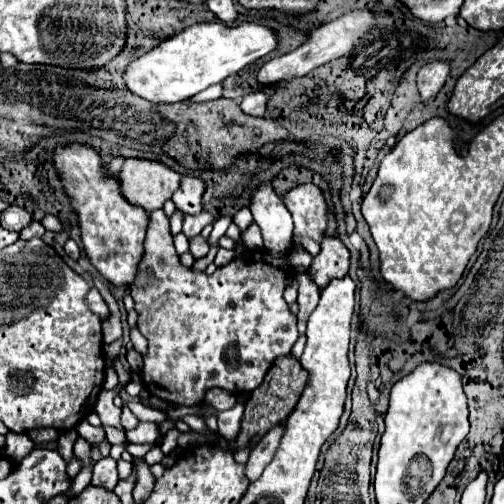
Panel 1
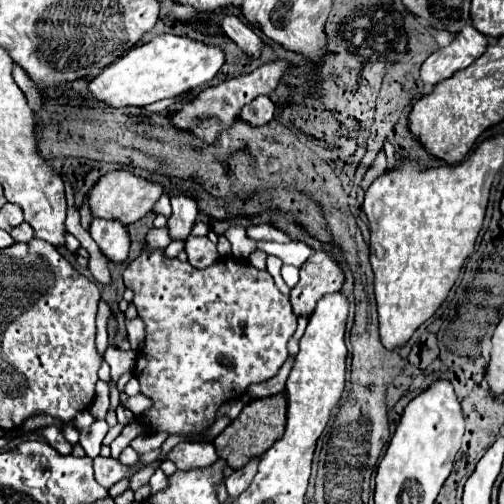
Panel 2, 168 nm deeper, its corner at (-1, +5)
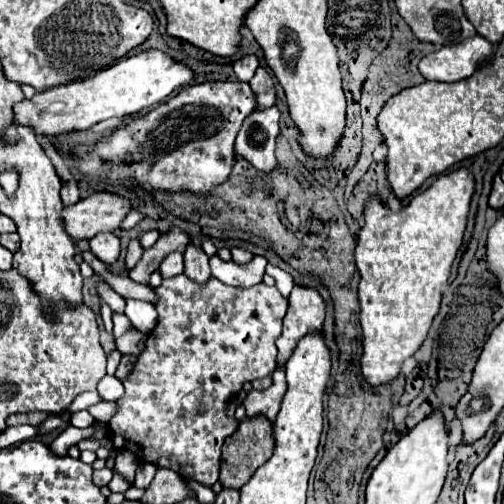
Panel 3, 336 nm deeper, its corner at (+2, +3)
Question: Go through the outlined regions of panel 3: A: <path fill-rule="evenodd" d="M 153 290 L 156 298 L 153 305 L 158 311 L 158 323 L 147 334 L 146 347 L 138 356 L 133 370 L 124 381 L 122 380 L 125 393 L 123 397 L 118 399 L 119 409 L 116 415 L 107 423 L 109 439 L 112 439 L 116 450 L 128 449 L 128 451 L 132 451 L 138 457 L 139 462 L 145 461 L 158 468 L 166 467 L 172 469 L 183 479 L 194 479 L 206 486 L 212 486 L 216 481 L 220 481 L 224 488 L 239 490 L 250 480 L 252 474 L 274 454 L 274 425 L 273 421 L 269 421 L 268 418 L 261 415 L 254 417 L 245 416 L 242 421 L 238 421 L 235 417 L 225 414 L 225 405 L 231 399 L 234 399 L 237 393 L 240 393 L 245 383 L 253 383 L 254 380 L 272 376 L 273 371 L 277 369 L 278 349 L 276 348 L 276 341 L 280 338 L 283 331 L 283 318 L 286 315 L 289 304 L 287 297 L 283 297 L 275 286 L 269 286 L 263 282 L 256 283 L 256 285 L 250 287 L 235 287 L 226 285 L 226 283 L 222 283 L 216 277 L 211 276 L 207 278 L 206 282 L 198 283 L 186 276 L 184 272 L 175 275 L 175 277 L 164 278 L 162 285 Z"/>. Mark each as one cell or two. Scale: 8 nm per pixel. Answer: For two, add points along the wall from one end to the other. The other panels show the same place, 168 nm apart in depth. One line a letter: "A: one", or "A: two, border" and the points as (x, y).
A: two, border (239, 421), (236, 428), (223, 441), (220, 447), (219, 480)

